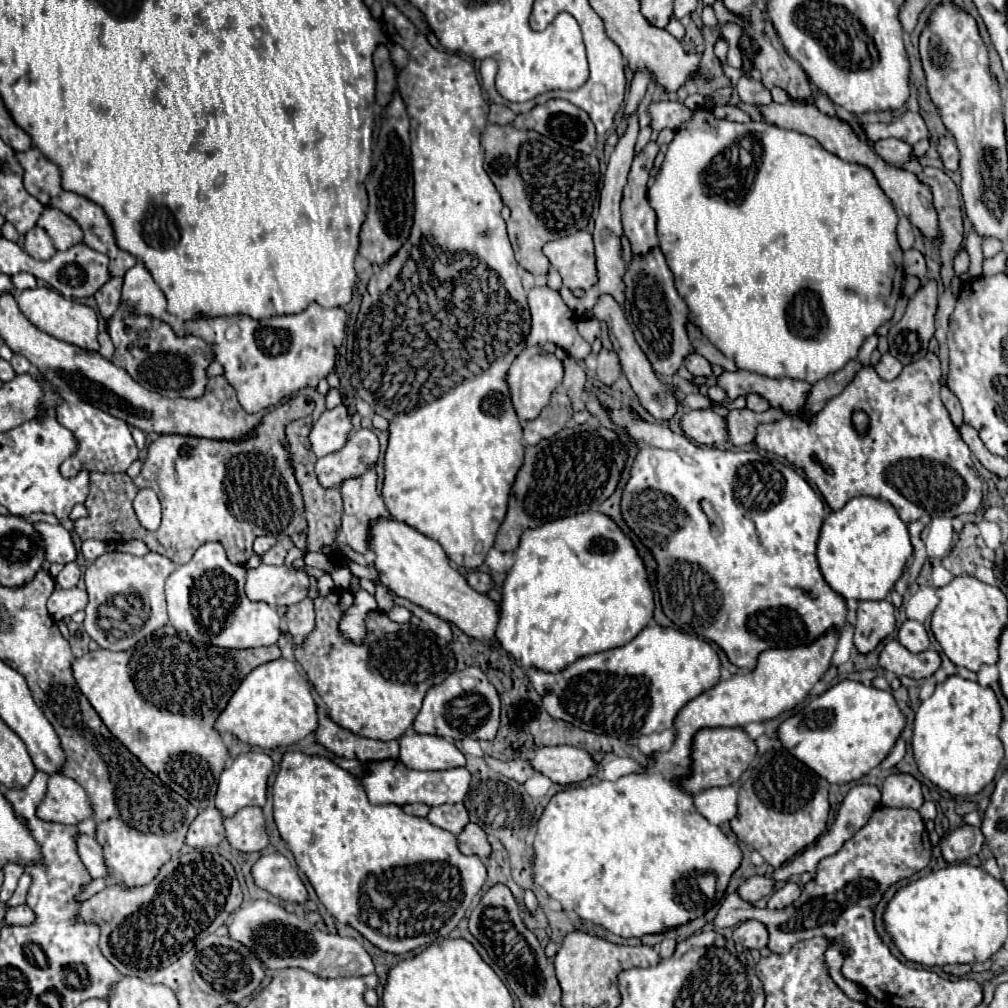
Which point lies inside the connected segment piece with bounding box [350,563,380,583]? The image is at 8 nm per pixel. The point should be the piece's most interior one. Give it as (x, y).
(369, 571)

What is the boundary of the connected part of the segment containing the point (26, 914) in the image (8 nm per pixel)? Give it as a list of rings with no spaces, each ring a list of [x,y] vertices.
[[[16,905],[8,909],[4,921],[8,925],[28,925],[34,921],[34,911],[28,905]]]

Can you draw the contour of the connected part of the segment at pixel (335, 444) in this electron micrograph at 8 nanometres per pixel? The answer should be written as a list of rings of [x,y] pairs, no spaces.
[[[344,405],[334,409],[326,409],[320,419],[314,423],[308,441],[316,457],[324,457],[332,451],[338,451],[348,441],[348,433],[352,431],[352,421]]]

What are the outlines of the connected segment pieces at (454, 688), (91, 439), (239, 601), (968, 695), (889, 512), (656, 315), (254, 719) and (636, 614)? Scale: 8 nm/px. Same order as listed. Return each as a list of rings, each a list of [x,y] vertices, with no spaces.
[[[466,667],[464,671],[452,673],[444,683],[428,691],[412,727],[416,729],[416,733],[440,735],[452,741],[462,741],[464,737],[492,741],[498,733],[498,725],[500,725],[500,699],[496,687],[488,681],[482,669]]]
[[[76,401],[76,403],[62,403],[56,409],[56,419],[60,425],[64,425],[66,429],[70,429],[78,441],[78,449],[76,453],[72,453],[62,465],[60,465],[60,473],[64,477],[74,477],[78,475],[82,469],[86,469],[88,473],[98,471],[98,473],[124,473],[136,459],[138,459],[138,449],[136,443],[132,439],[132,433],[128,429],[128,425],[122,419],[112,417],[110,413],[92,407],[90,403],[84,401]]]
[[[206,543],[200,547],[192,561],[186,565],[180,565],[168,579],[166,579],[166,601],[168,601],[168,617],[170,623],[178,631],[186,631],[192,635],[192,639],[210,643],[216,647],[228,647],[228,649],[248,649],[248,647],[264,647],[274,645],[280,637],[280,617],[276,609],[272,609],[266,603],[252,603],[244,595],[244,583],[246,583],[246,569],[242,565],[234,565],[228,561],[224,549],[220,543]]]
[[[958,675],[948,677],[916,711],[912,749],[918,771],[952,795],[978,795],[994,781],[1004,759],[1000,723],[1000,705],[990,687],[980,687]]]
[[[862,495],[850,499],[844,509],[832,511],[824,519],[816,557],[826,583],[844,599],[880,601],[902,579],[912,553],[908,525],[900,519],[892,503]]]
[[[654,249],[644,257],[634,257],[632,265],[624,275],[624,283],[626,283],[624,307],[626,313],[630,311],[632,329],[640,349],[646,353],[648,361],[652,363],[652,369],[658,375],[674,375],[682,367],[684,359],[696,349],[692,347],[686,331],[688,305],[684,303],[684,299],[680,299],[674,287],[674,275],[666,265],[662,251]]]
[[[276,659],[256,667],[236,689],[228,707],[216,719],[220,733],[234,733],[250,747],[274,749],[290,747],[314,733],[318,727],[318,711],[312,685],[296,661]]]
[[[598,511],[556,519],[544,527],[524,531],[516,561],[504,581],[502,595],[496,639],[524,669],[536,667],[552,673],[562,671],[578,657],[628,643],[628,639],[634,639],[654,617],[654,591],[648,583],[642,557],[616,521]]]

